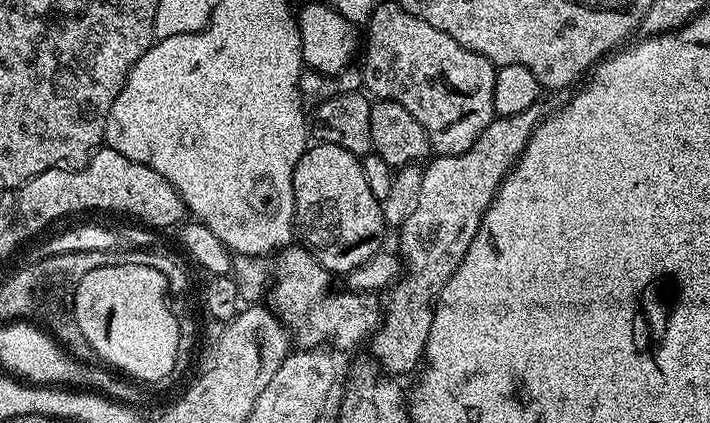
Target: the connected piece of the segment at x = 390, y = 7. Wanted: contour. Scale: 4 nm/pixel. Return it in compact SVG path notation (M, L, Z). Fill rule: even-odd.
M382 2L367 19L368 36L366 32L366 43L362 48L364 88L373 97L393 100L406 106L406 110L410 110L410 114L414 114L414 118L422 122L422 126L428 131L429 145L439 155L457 156L470 150L470 146L478 142L482 130L486 130L486 126L490 126L490 122L496 116L494 78L497 65L482 54L454 42L450 34L442 34L442 30L434 30L430 22L422 22L422 18L414 18L414 14L410 14L398 2L392 4Z

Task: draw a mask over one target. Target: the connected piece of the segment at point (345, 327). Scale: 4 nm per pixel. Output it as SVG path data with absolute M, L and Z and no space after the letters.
M284 246L279 249L274 260L274 279L270 289L270 307L288 329L291 339L295 343L297 340L301 349L331 346L337 353L348 352L363 340L365 343L372 333L380 329L381 297L347 290L328 292L330 274L307 247L296 247Z

